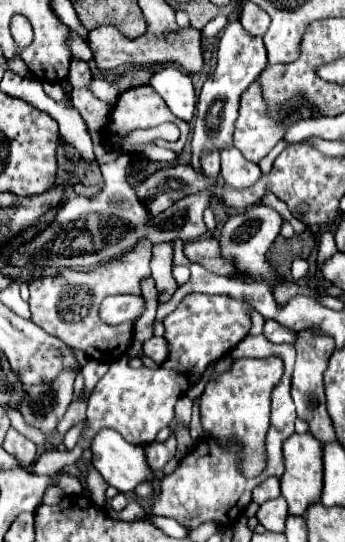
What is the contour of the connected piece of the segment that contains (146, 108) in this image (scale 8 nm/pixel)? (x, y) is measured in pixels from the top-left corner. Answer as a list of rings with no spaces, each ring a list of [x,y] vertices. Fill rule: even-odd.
[[[141,85],[141,87],[131,87],[127,91],[123,91],[109,115],[109,123],[105,127],[105,135],[103,135],[103,143],[109,147],[109,149],[121,149],[121,153],[133,153],[133,151],[127,151],[125,149],[125,137],[135,131],[135,129],[149,129],[149,127],[155,127],[155,125],[161,125],[161,123],[175,123],[179,129],[181,129],[181,137],[175,141],[175,143],[169,143],[169,141],[163,141],[163,139],[155,139],[155,145],[159,147],[167,147],[167,149],[173,149],[173,151],[181,151],[185,141],[187,141],[187,135],[189,135],[189,125],[185,121],[179,121],[179,117],[175,117],[165,101],[159,97],[159,93],[155,93],[155,89],[151,89],[151,85]]]

